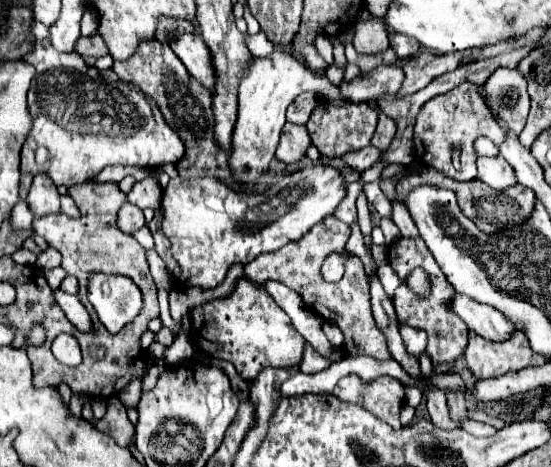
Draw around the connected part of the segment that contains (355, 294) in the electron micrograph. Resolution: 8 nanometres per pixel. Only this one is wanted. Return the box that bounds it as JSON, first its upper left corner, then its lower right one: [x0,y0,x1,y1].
[245,216,391,360]

